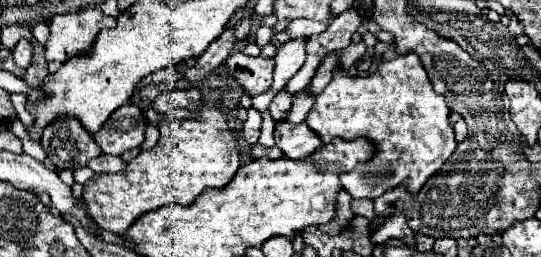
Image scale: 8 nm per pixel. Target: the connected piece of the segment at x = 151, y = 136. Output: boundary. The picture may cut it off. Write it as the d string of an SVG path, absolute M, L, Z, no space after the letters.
M148 121L148 127L146 127L146 139L144 139L144 143L142 143L140 147L142 147L142 149L152 149L156 143L158 143L158 127L156 127L154 123Z

